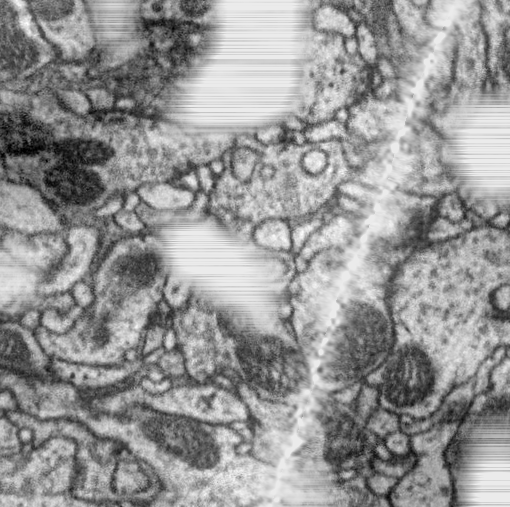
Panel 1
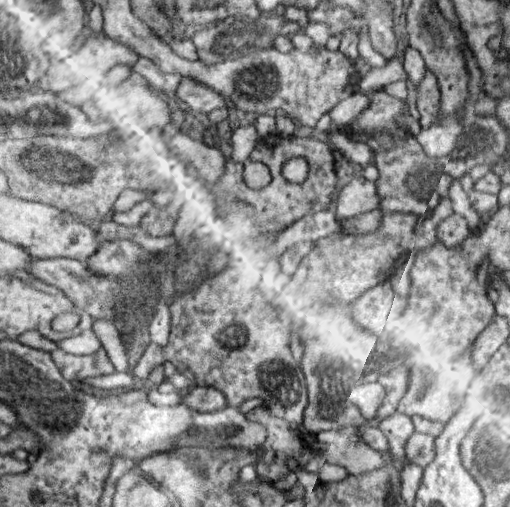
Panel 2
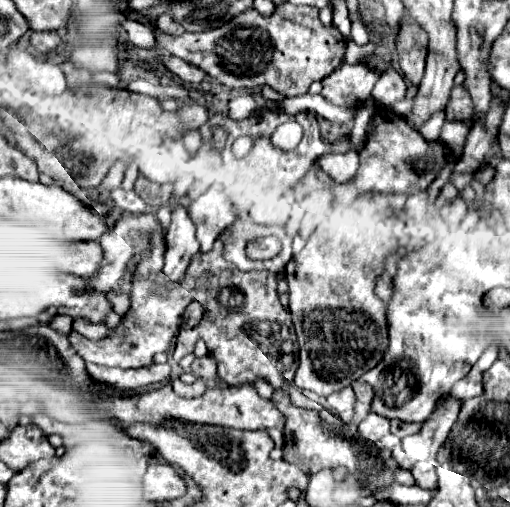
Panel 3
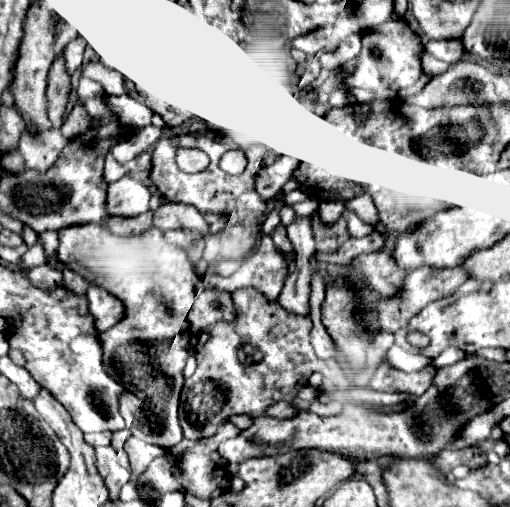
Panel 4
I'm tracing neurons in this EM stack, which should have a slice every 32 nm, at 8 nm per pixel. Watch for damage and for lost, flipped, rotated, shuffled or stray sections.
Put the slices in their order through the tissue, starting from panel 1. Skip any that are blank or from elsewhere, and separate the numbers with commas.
1, 3, 4, 2

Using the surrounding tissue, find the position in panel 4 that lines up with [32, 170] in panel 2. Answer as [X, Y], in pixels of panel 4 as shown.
[474, 144]

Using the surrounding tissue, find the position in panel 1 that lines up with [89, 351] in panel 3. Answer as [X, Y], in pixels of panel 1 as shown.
[58, 347]

